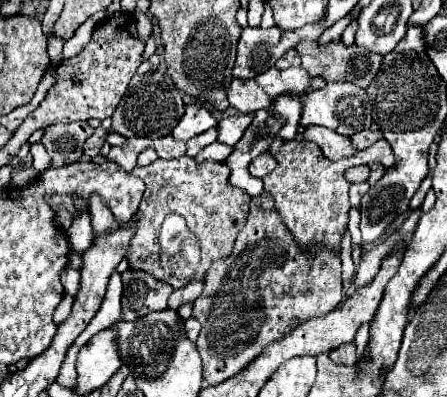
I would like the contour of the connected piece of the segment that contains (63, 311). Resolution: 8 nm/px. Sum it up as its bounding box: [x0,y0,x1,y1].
[53,294,73,324]

